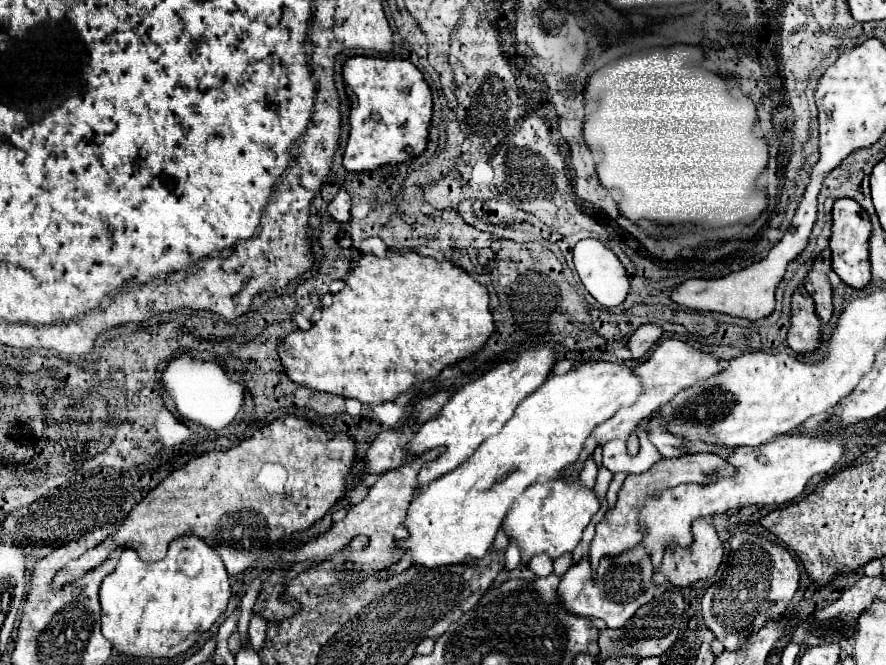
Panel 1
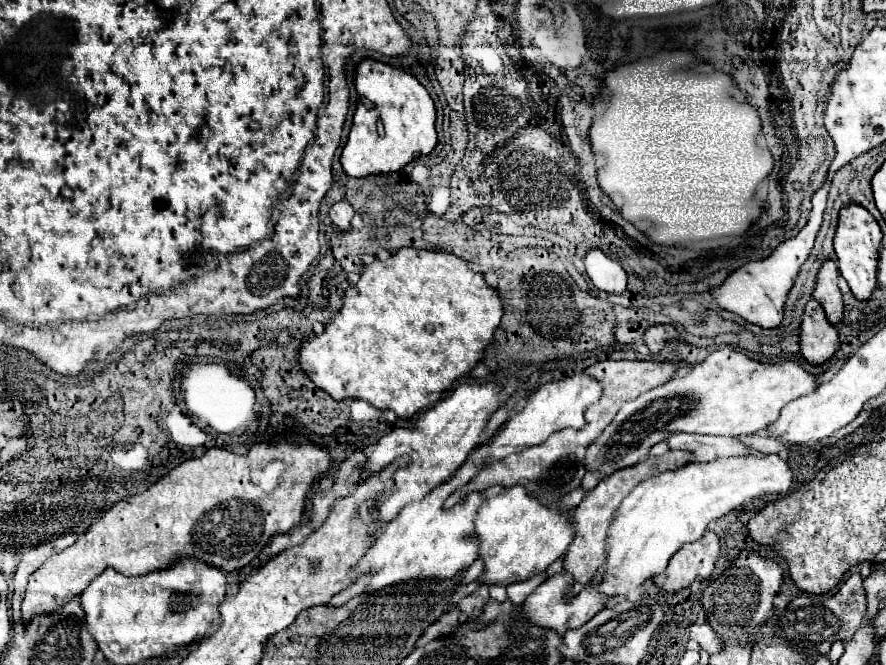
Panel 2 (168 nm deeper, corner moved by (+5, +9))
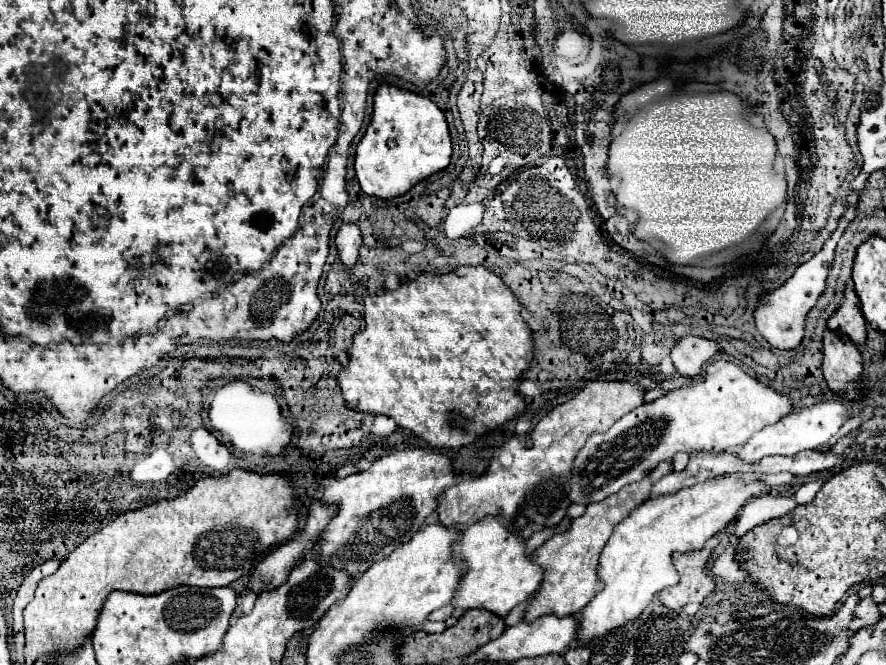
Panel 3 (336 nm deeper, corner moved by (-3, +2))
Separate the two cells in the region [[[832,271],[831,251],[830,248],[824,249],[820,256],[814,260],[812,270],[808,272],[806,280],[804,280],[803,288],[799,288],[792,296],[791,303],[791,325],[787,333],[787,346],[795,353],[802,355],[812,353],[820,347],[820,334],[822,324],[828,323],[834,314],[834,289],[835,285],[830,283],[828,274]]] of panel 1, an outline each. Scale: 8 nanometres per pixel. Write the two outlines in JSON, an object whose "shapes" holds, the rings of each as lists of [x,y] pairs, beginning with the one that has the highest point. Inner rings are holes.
{"shapes":[[[[827,248],[814,260],[812,270],[808,272],[803,286],[805,292],[812,296],[816,313],[823,324],[830,322],[835,308],[832,304],[835,285],[828,279],[830,271],[832,271],[831,251]]],[[[799,288],[791,299],[791,325],[787,333],[787,346],[802,355],[820,347],[822,322],[818,318],[812,296]]]]}

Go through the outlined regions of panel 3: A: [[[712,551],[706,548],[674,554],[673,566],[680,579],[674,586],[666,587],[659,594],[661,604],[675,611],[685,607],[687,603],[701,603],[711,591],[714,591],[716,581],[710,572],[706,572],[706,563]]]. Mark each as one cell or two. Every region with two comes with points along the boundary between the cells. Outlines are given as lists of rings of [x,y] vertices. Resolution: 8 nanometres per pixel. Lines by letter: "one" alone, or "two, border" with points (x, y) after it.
A: one

